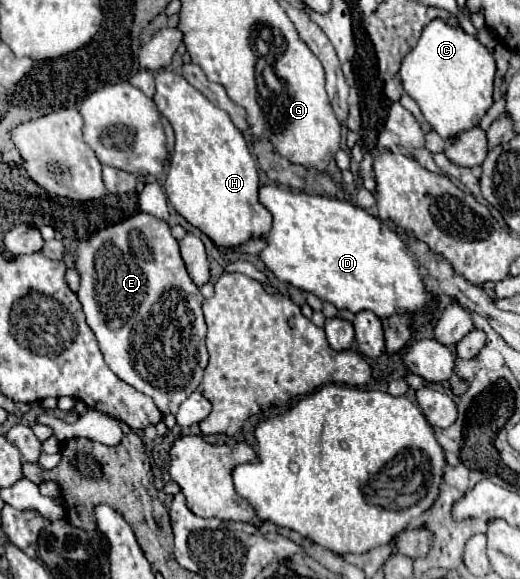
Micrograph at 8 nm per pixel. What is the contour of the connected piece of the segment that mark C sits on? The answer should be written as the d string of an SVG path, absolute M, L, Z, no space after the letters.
M438 18L424 28L416 48L404 58L400 78L404 90L418 102L430 126L444 140L452 140L456 132L478 126L482 116L490 110L494 72L494 56L476 36L468 36L460 26L452 28Z

